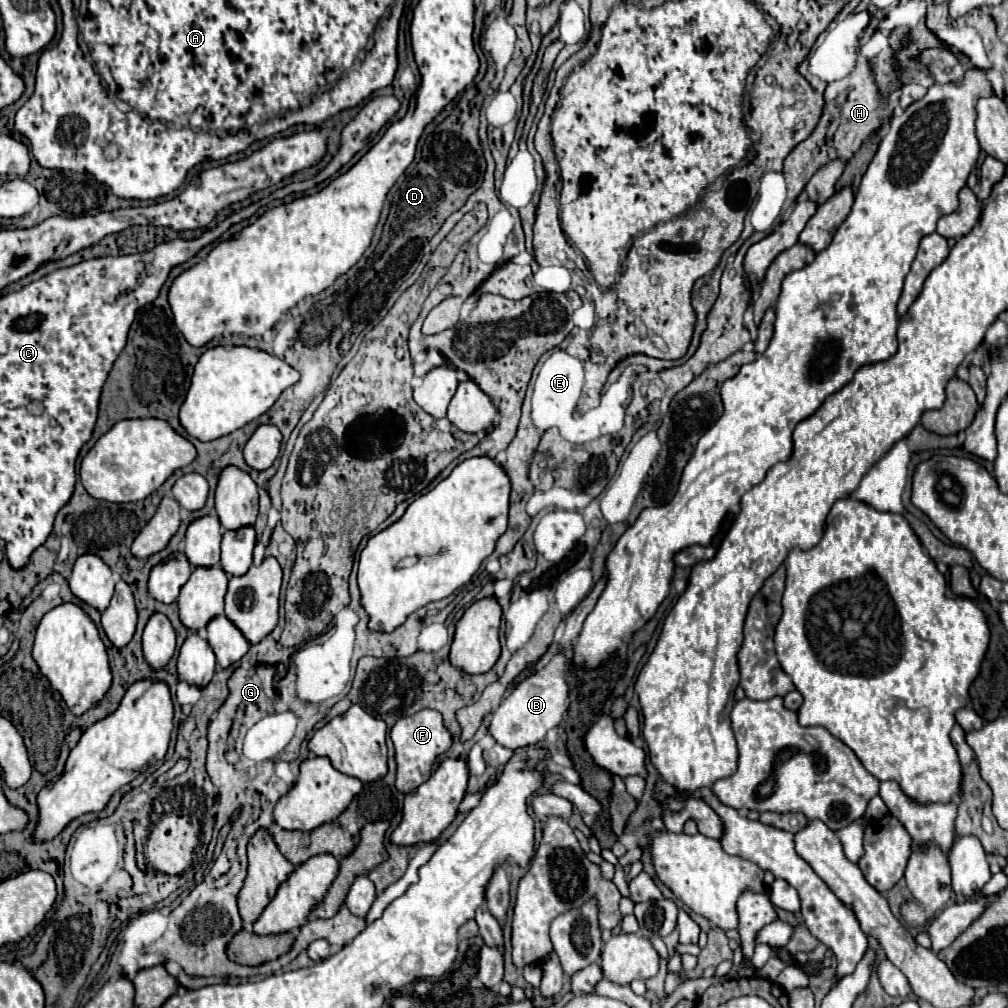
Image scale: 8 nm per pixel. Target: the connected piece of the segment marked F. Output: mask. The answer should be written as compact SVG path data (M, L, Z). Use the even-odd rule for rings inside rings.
M423 709L411 717L399 719L391 729L391 739L395 745L395 763L397 763L395 787L403 795L415 793L417 787L431 777L435 759L447 753L449 747L453 745L453 735L447 729L447 725L443 723L441 713L435 709Z

